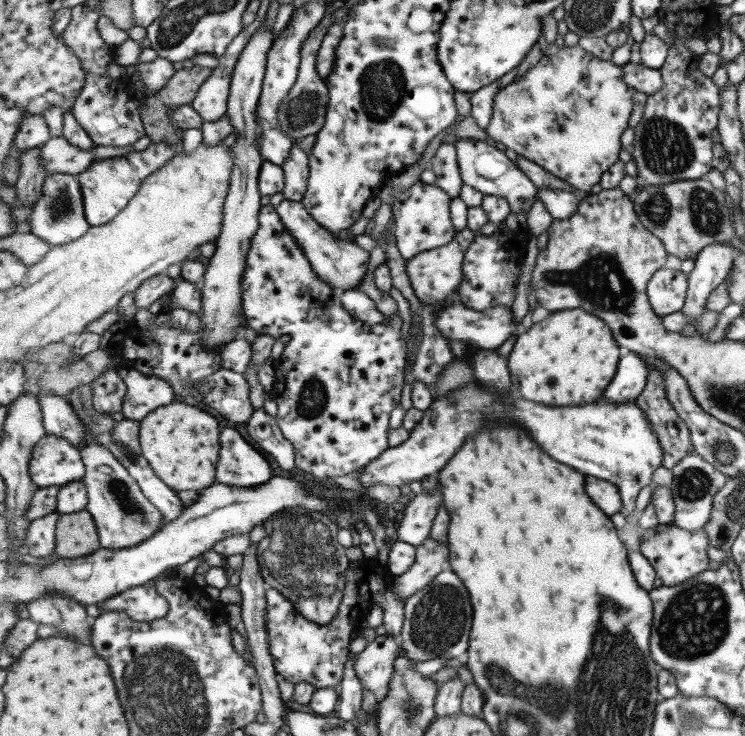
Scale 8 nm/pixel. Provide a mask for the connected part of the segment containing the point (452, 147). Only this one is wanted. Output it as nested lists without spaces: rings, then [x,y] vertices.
[[[445,140],[436,150],[431,169],[436,175],[436,186],[450,194],[452,200],[460,196],[465,181],[462,179],[458,163],[458,150],[455,144]]]

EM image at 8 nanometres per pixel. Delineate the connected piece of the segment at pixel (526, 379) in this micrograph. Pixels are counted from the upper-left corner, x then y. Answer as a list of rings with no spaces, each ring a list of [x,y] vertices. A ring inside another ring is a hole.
[[[563,310],[551,312],[547,320],[539,321],[531,330],[520,334],[513,345],[509,368],[513,376],[513,384],[519,394],[527,400],[543,402],[549,406],[583,406],[601,398],[618,373],[621,349],[618,340],[613,338],[614,332],[601,318],[585,312],[585,310]]]

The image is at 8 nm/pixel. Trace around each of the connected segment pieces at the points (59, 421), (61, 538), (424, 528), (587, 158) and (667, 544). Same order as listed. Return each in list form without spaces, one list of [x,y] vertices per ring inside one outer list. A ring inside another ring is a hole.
[[[53,391],[39,397],[43,410],[44,426],[47,434],[66,438],[73,446],[81,447],[88,434],[79,416],[73,410],[68,398],[55,395]]]
[[[87,509],[60,517],[57,524],[56,552],[61,558],[86,557],[102,547],[98,527]]]
[[[438,483],[433,493],[410,496],[396,540],[419,546],[430,538],[439,509],[443,506],[443,495],[442,486]]]
[[[551,45],[543,58],[525,76],[501,89],[494,100],[492,121],[486,131],[490,141],[501,142],[529,160],[565,180],[580,198],[587,197],[602,176],[619,161],[621,136],[630,127],[634,96],[637,90],[624,81],[622,65],[600,60],[578,45],[571,48]]]
[[[659,524],[644,532],[640,551],[655,567],[656,573],[665,586],[675,586],[704,573],[711,568],[707,554],[710,539],[705,528],[691,532],[672,524]]]

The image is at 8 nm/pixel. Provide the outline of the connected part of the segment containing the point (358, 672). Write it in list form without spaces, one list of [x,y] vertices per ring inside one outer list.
[[[385,634],[377,636],[357,655],[350,669],[365,690],[369,689],[379,698],[389,688],[400,648],[400,638]]]

